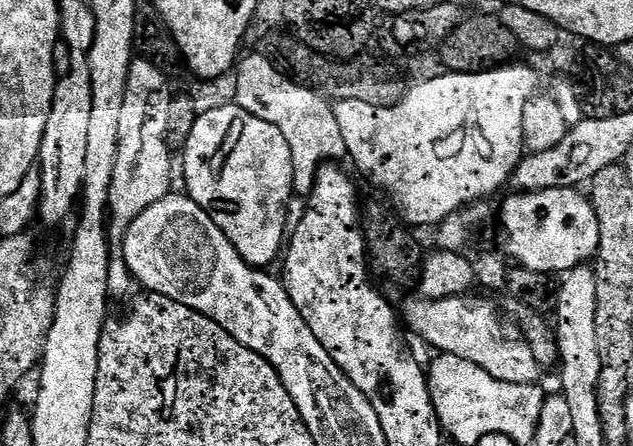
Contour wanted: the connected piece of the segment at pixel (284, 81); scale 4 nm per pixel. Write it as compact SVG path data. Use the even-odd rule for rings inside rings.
M254 52L243 57L246 66L240 61L236 66L236 74L242 77L242 87L238 90L236 102L246 102L251 110L262 114L260 120L270 118L268 124L278 122L284 140L288 140L288 148L292 148L292 168L302 166L302 170L310 170L310 178L317 180L318 171L327 164L337 163L337 158L347 157L344 136L340 132L340 124L336 124L333 105L303 86L297 86L291 78L279 72L261 53ZM302 158L310 158L310 162L302 162Z

